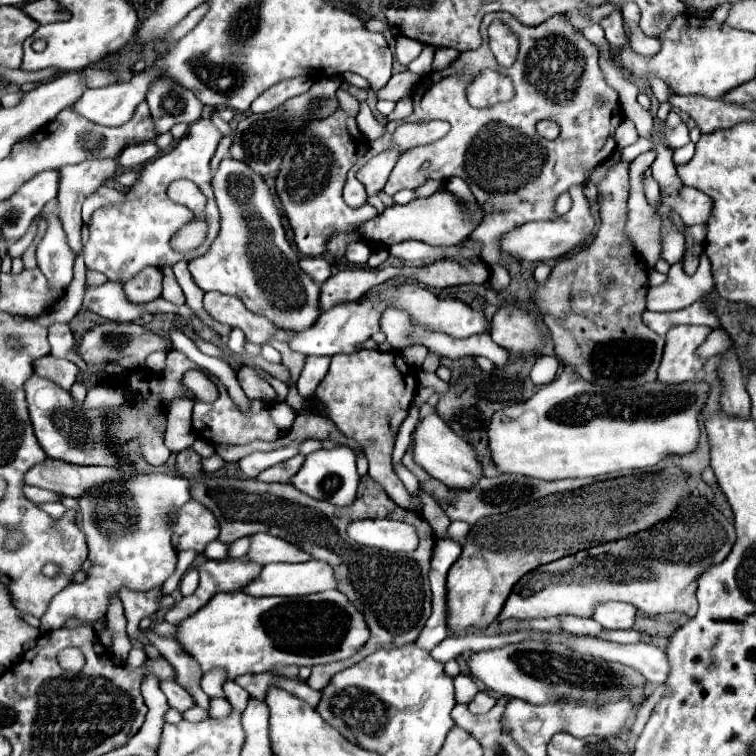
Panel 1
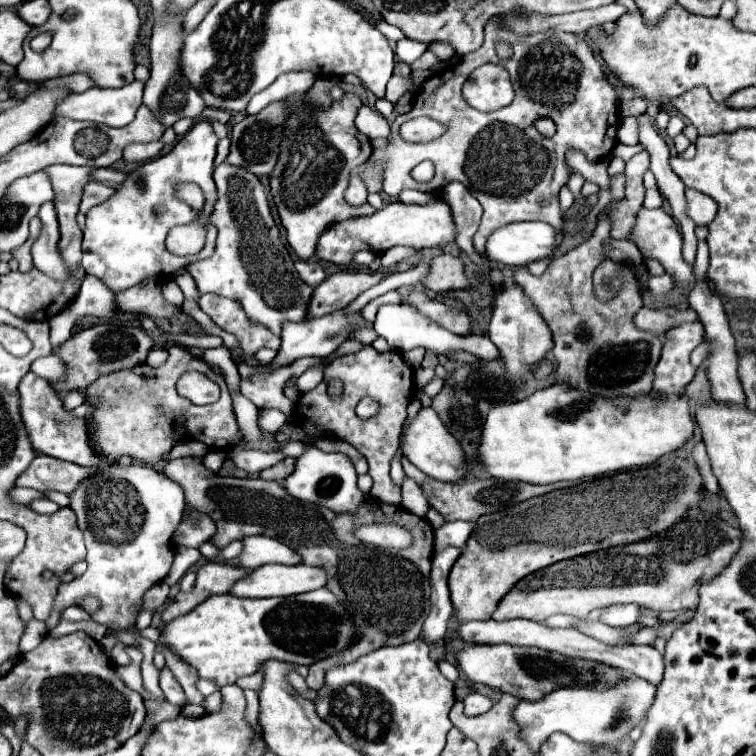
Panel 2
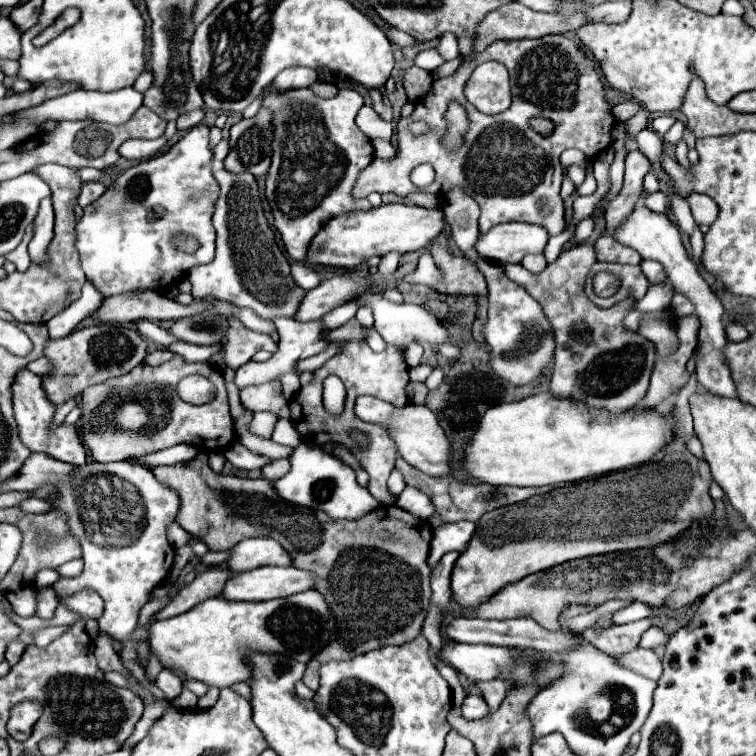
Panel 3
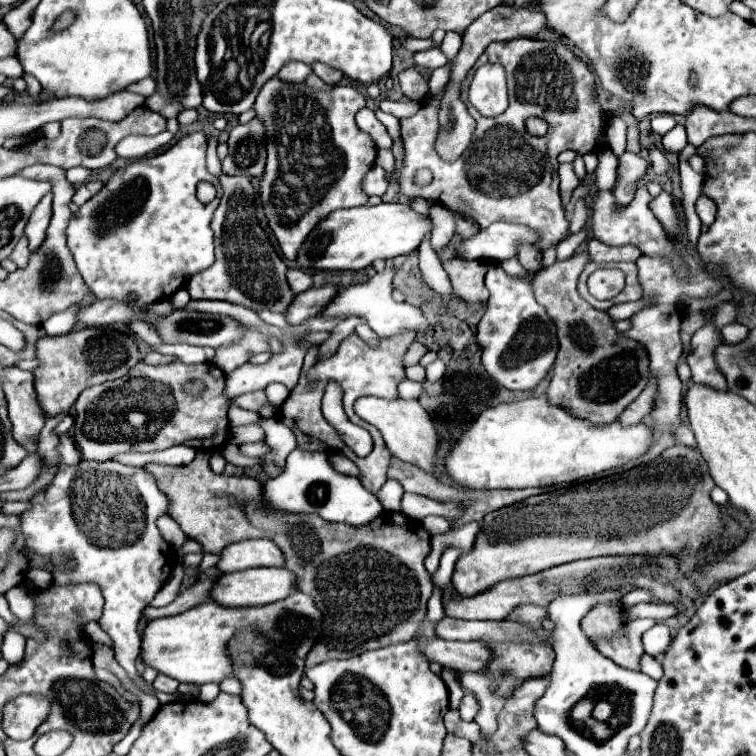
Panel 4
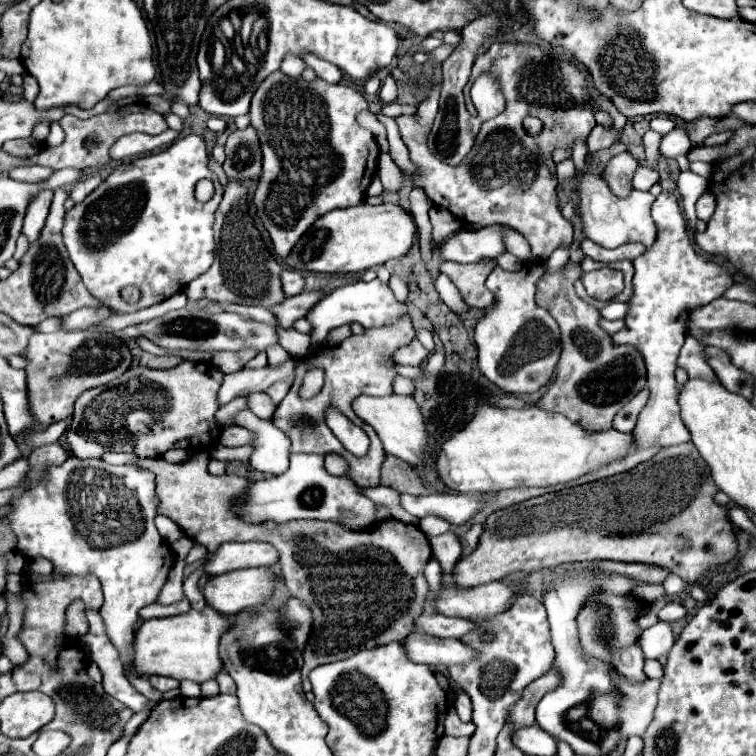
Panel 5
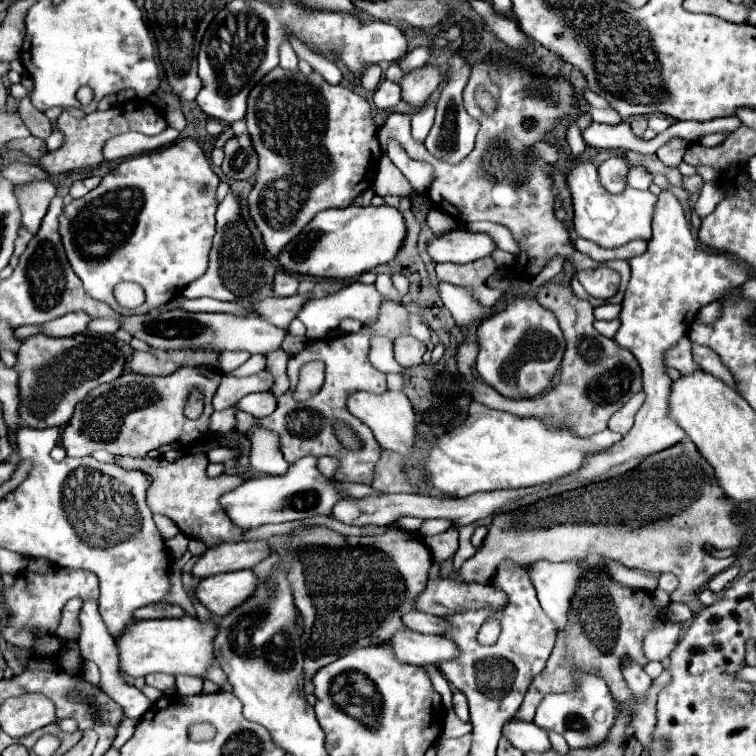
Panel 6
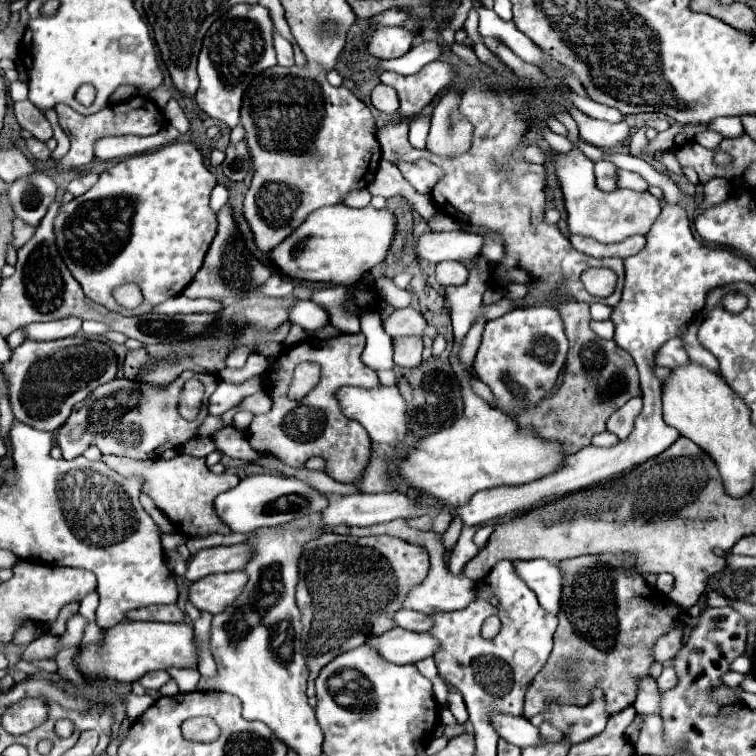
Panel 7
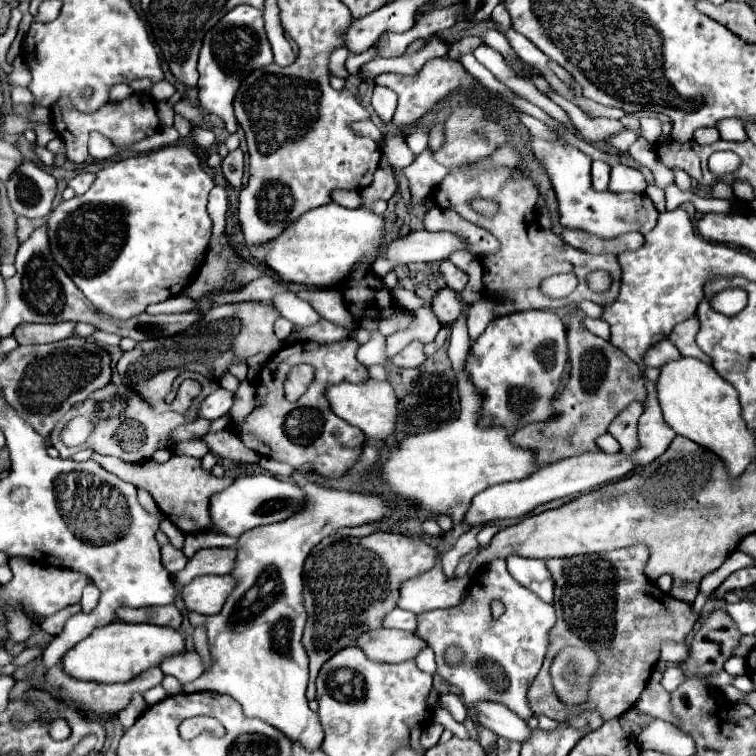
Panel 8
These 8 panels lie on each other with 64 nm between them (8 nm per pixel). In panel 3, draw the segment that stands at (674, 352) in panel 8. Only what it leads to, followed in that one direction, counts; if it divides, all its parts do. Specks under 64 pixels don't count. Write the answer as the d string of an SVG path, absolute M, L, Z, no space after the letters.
M646 192L642 194L642 198L638 200L634 212L622 222L622 226L616 230L614 238L634 250L638 250L638 254L642 258L652 258L656 262L660 262L666 268L668 280L672 282L674 290L684 294L692 304L694 304L694 314L698 316L702 328L700 328L700 344L696 350L696 374L698 374L698 382L704 386L706 392L714 394L714 396L726 396L726 398L738 398L736 394L736 384L732 380L732 372L730 366L726 362L724 356L724 346L730 342L726 336L726 324L724 324L724 308L722 302L718 300L718 296L710 290L710 286L706 284L706 280L700 276L698 266L688 258L686 248L680 240L680 232L678 226L666 216L666 214L658 214L652 212L644 206L644 198Z

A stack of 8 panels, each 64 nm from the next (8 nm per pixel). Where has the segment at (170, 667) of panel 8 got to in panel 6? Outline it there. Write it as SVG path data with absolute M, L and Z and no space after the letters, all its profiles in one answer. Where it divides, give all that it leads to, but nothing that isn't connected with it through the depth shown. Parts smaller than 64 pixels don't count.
M176 676L176 690L182 696L194 696L202 692L202 680L196 680L192 676Z

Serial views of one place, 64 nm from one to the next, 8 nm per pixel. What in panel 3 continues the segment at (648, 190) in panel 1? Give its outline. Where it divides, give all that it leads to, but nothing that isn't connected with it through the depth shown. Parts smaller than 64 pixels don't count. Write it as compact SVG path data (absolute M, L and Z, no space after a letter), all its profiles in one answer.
M654 192L654 194L648 194L646 198L644 198L644 204L646 204L646 208L650 208L650 210L654 210L654 212L660 212L660 214L666 214L668 212L668 208L670 208L670 198L668 198L668 194L664 194L664 192Z

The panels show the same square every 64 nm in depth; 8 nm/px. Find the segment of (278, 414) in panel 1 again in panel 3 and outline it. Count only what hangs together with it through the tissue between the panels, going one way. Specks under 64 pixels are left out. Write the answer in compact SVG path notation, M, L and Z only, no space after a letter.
M256 412L254 420L250 424L250 430L262 438L270 438L274 432L274 424L278 422L278 416L272 412Z

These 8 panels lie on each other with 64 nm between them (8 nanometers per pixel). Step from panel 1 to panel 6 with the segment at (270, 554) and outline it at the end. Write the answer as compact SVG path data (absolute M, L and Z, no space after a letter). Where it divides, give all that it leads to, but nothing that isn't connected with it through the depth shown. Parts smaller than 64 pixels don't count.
M266 540L254 542L224 542L216 548L206 550L202 558L196 560L192 574L196 578L214 576L220 572L234 572L244 568L254 568L258 562L266 560L272 554L272 548Z

